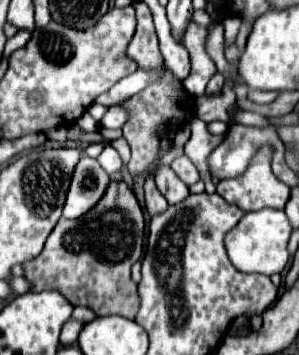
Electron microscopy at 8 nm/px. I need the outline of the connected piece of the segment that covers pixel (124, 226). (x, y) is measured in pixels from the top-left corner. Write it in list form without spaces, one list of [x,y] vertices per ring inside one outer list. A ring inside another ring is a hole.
[[[110,183],[108,191],[92,211],[74,221],[62,217],[60,223],[54,227],[52,235],[48,237],[42,253],[34,257],[30,263],[22,263],[22,269],[24,279],[32,285],[30,291],[54,289],[60,291],[74,307],[76,305],[88,307],[96,315],[122,315],[126,319],[134,319],[140,307],[140,299],[136,293],[136,283],[130,279],[130,267],[142,257],[142,253],[144,253],[144,213],[126,183]]]

